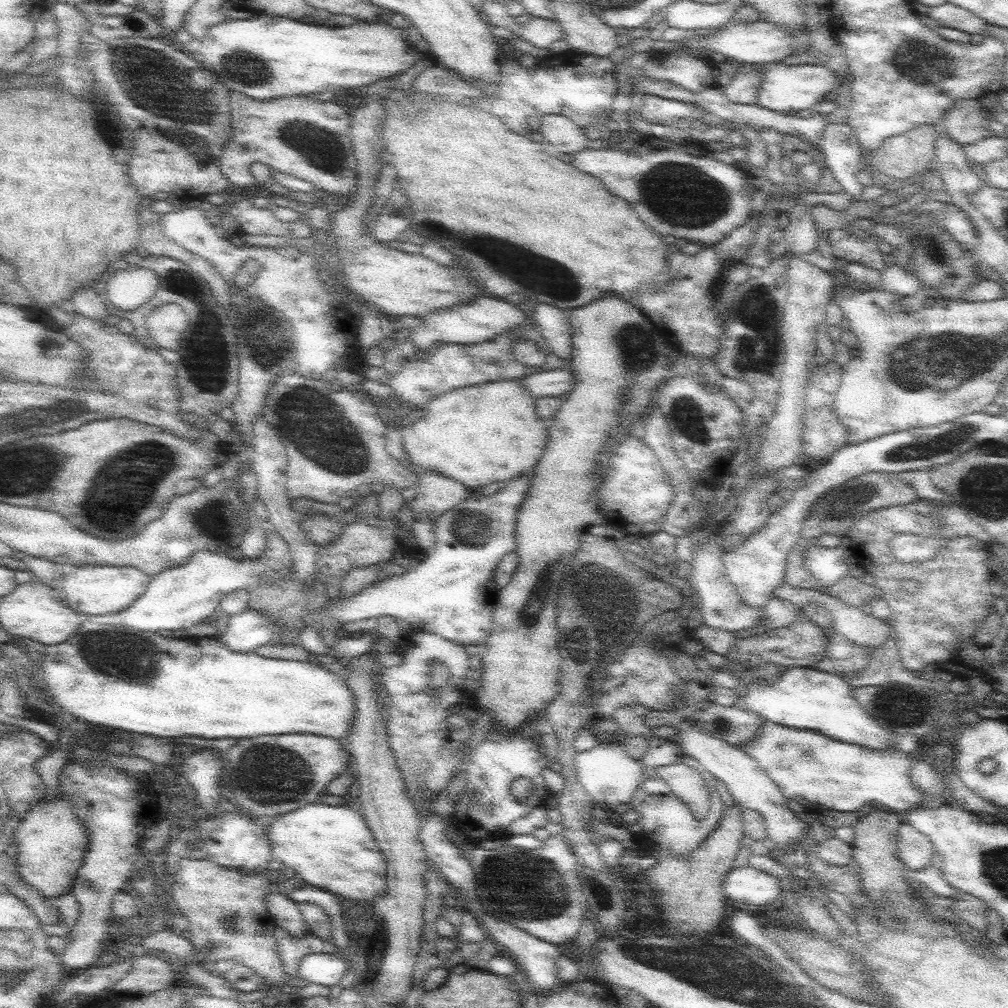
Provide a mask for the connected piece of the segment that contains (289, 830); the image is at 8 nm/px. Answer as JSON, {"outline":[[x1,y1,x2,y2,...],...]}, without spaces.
{"outline":[[310,804,272,819,267,833,274,859,292,868,300,882,366,906,386,894,386,859,360,811,345,805]]}

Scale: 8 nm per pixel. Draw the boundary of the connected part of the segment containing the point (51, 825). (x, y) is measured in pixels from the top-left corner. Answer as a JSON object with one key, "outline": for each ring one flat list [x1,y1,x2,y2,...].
{"outline":[[62,791,55,799,48,802,42,798,15,824,18,872,26,884,35,886,49,899,72,890,89,845,87,826,74,812,72,802,66,800]]}

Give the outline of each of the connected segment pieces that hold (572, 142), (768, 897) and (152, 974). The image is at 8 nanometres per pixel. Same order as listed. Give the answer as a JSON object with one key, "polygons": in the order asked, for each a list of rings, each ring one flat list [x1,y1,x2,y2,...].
{"polygons":[[[545,115,541,121,539,132,543,135,544,142,555,146,558,154,576,154,578,150,584,150,590,142,583,128,566,116]],[[747,863,734,866,723,882,727,898,736,904,772,904,780,894,780,881,762,870,758,870]],[[142,954,129,959,133,963,132,969,120,984,111,988,111,992,118,995,144,995,167,989,174,979,174,967,167,962,158,962,152,956]]]}

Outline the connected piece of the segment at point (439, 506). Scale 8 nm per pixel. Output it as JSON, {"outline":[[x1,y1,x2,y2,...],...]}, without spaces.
{"outline":[[430,469,419,473,415,487,416,497,408,502,412,507,414,520,420,518,422,513,426,518,430,515,430,518,437,520,469,498,471,490,459,480]]}

